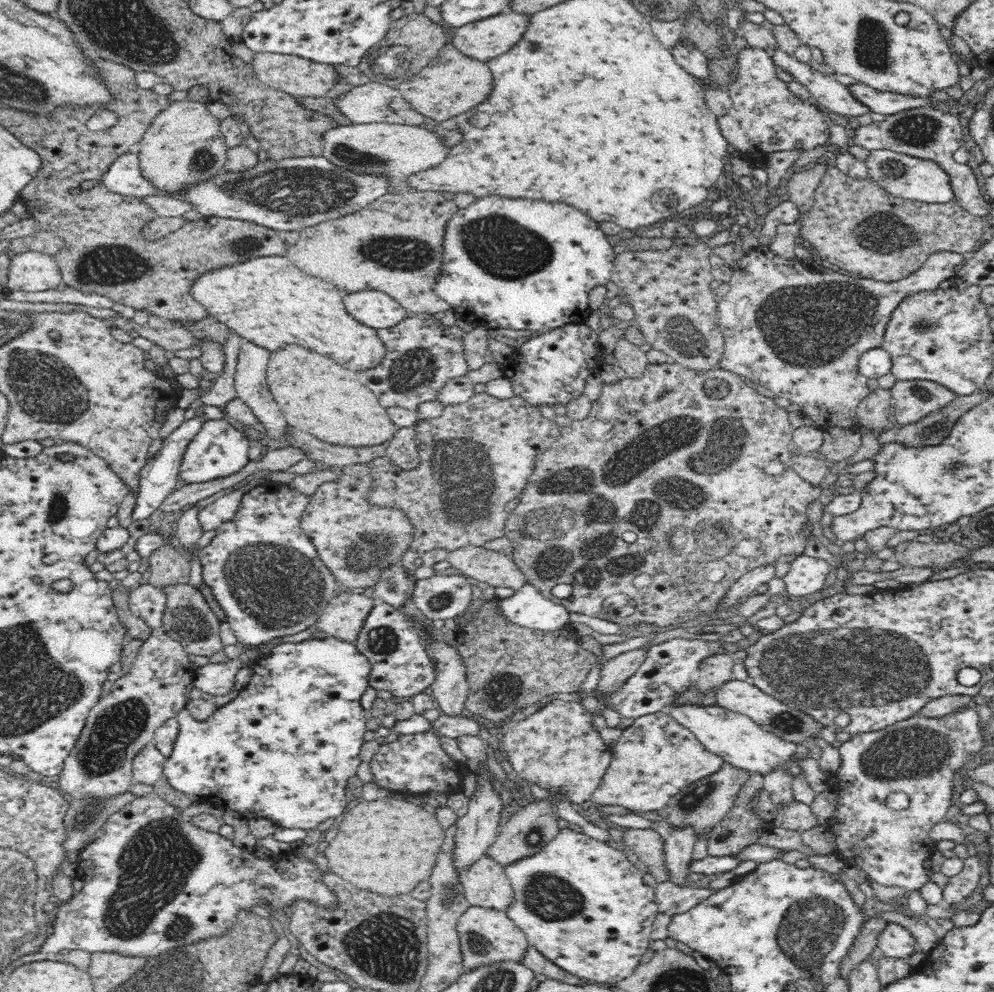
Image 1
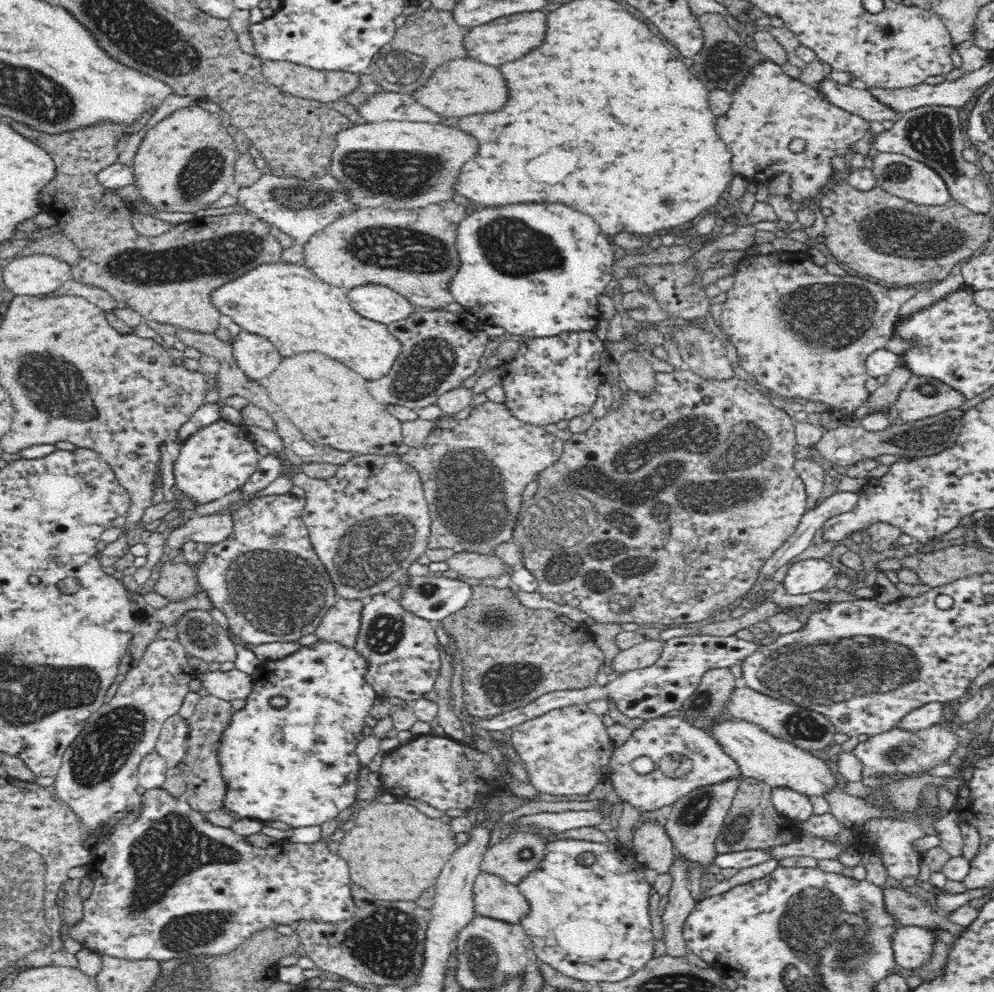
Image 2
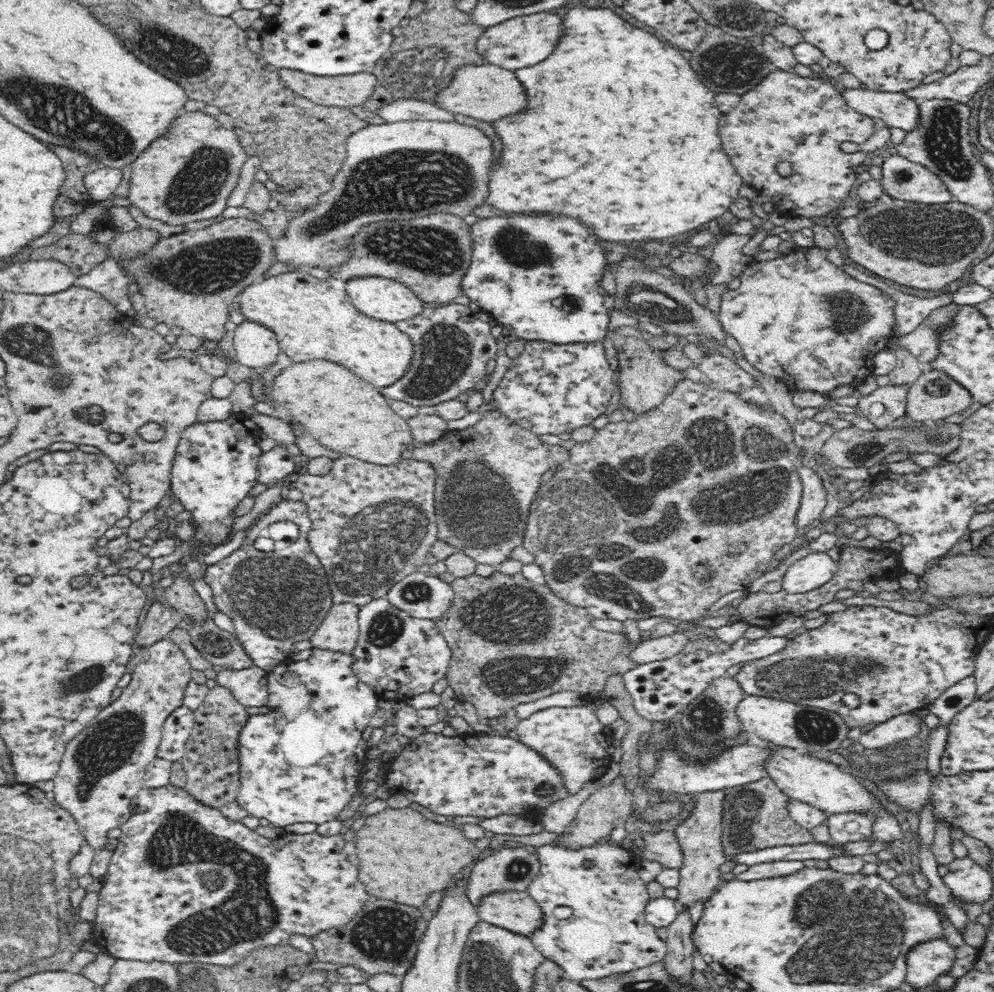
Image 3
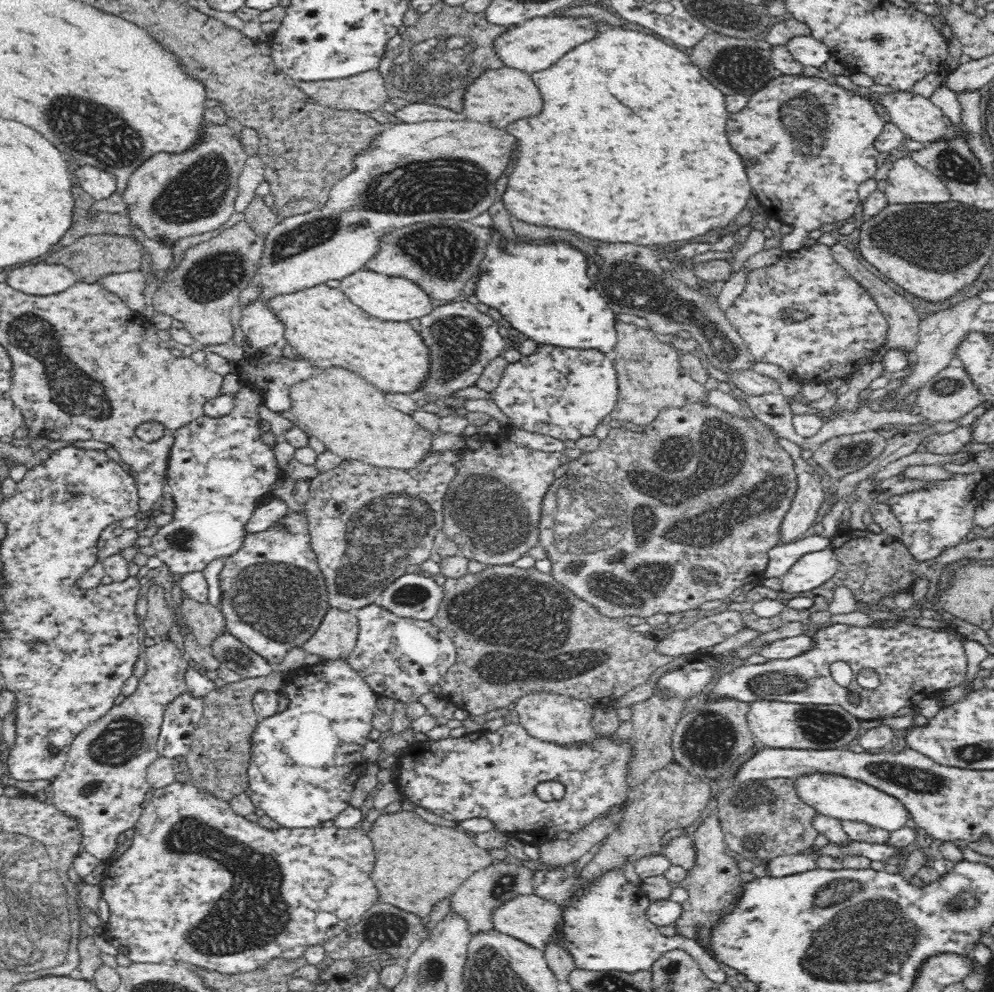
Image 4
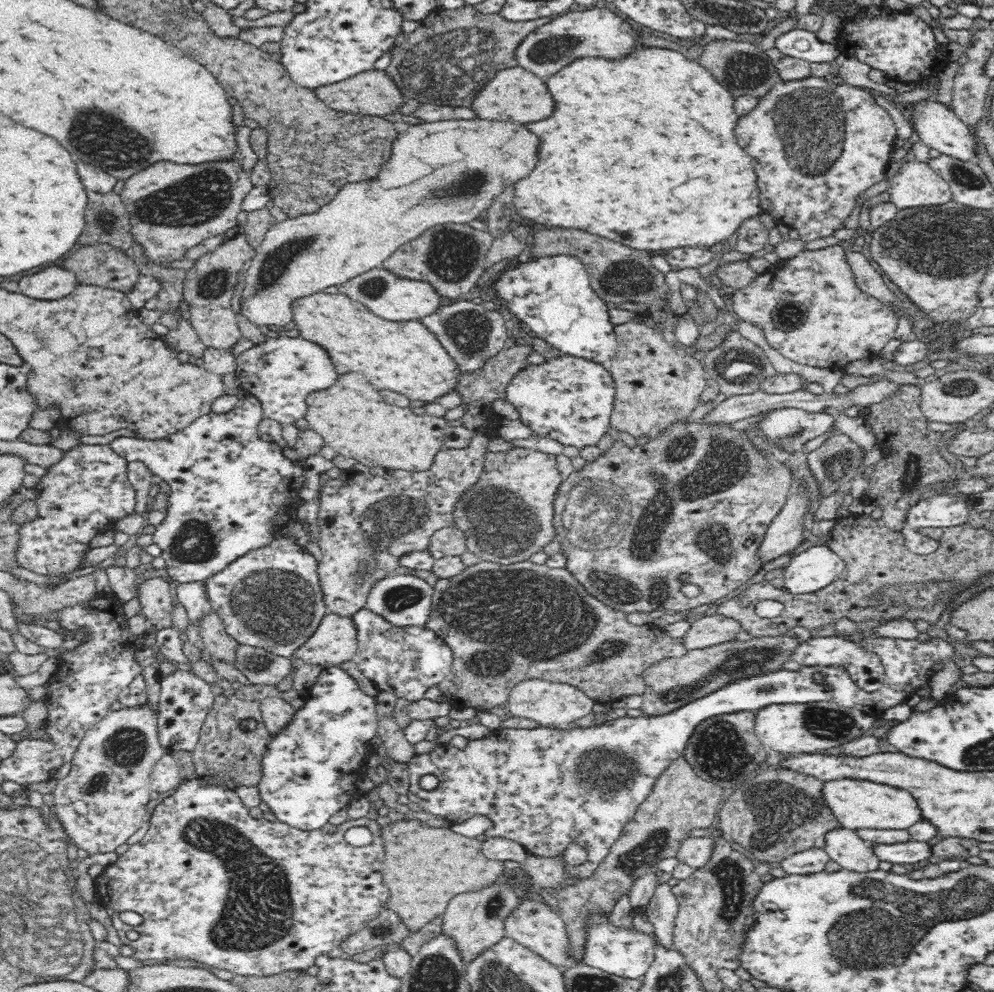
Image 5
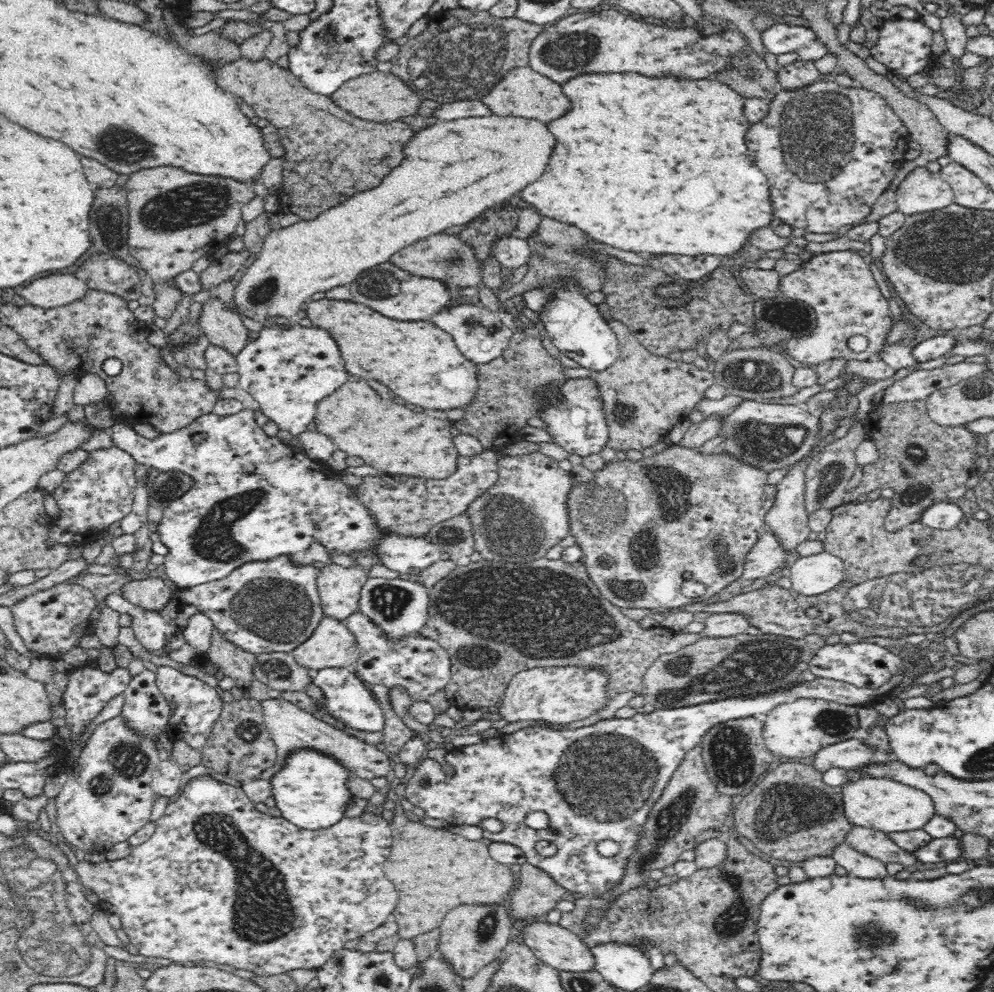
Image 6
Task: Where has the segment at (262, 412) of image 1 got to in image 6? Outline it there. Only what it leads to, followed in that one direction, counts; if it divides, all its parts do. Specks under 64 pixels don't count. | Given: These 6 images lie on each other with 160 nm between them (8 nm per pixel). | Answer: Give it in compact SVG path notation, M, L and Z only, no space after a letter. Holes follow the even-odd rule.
M512 116L450 120L420 130L404 145L402 164L393 168L380 186L355 192L348 200L325 210L316 218L301 219L291 226L277 226L270 231L256 260L246 268L236 286L234 306L230 311L236 309L240 315L260 323L275 318L286 324L287 319L298 315L313 294L349 286L362 272L388 261L403 247L451 226L470 223L495 204L509 199L530 182L538 180L548 166L554 144L556 140L548 132L546 124Z

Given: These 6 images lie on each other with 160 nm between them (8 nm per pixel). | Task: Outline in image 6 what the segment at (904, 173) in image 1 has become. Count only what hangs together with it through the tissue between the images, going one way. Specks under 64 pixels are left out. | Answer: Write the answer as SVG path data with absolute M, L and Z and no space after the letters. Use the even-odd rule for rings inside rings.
M915 168L895 190L897 210L906 216L946 208L955 202L952 187L936 172Z

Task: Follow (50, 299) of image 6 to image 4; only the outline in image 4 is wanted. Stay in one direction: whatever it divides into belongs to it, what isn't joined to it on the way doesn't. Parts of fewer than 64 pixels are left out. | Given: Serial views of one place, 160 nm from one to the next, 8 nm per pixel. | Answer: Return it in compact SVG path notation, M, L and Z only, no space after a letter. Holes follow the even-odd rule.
M31 263L10 270L6 283L12 289L26 295L50 296L59 294L77 284L78 278L72 269L63 264Z

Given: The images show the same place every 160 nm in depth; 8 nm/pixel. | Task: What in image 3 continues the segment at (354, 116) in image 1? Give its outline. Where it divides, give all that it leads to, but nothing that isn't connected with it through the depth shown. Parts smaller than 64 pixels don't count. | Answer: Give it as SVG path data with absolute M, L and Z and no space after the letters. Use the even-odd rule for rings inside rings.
M400 98L377 111L380 118L386 122L400 122L404 120L440 120L440 122L452 122L454 114L448 110L442 110L438 105L424 99L412 100L412 98Z

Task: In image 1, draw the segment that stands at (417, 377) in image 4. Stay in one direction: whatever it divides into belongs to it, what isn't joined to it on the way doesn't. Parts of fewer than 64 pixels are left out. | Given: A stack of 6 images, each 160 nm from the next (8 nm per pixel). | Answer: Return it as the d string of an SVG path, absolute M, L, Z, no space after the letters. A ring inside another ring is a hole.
M259 256L240 264L212 269L196 277L196 282L192 284L192 296L196 303L204 306L209 320L226 326L240 337L266 350L280 350L286 344L300 344L332 358L344 358L344 362L338 364L352 366L350 370L358 372L377 367L386 356L386 347L380 343L377 330L358 323L348 315L342 294L336 286L300 271L285 256Z

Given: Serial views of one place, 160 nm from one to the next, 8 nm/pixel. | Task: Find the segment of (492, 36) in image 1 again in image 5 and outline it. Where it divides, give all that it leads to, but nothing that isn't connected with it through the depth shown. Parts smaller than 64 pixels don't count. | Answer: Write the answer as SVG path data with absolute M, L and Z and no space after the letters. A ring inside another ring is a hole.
M585 8L583 11L572 11L564 13L563 15L556 16L555 19L543 24L529 32L521 40L521 43L516 47L515 57L517 65L536 74L540 78L558 74L558 70L562 70L564 66L570 64L576 59L584 57L604 57L604 59L617 59L625 57L639 49L642 45L638 38L638 30L634 30L624 19L616 15L614 12L607 8Z

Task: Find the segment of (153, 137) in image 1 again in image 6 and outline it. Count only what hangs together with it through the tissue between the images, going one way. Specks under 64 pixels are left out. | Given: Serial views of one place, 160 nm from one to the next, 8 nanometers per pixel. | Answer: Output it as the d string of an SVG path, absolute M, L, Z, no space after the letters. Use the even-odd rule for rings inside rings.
M160 166L160 168L147 168L132 173L124 189L127 192L129 208L127 234L129 253L140 261L141 267L154 282L156 300L152 308L156 316L168 321L184 294L172 283L172 280L182 272L188 272L192 268L192 263L198 258L216 254L218 247L230 238L242 218L242 207L255 196L253 187L228 177L198 176L182 168Z

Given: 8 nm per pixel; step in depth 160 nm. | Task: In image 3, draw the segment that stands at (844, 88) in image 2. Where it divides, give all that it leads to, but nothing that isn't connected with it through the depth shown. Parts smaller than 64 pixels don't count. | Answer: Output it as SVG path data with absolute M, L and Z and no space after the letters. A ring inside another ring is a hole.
M844 89L841 92L846 104L860 114L870 118L884 120L888 127L901 128L906 132L916 130L919 117L919 108L916 101L908 98L902 92L882 92L872 89Z

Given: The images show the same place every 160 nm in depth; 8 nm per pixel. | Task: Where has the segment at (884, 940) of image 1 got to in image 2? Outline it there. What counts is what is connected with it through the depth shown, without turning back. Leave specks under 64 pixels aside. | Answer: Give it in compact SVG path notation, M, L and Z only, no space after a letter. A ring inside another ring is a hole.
M903 926L898 927L891 934L892 950L895 961L906 970L915 970L920 968L924 963L928 962L931 957L932 943L938 937L939 930L936 929L936 935L932 933L931 929L926 929L919 926Z

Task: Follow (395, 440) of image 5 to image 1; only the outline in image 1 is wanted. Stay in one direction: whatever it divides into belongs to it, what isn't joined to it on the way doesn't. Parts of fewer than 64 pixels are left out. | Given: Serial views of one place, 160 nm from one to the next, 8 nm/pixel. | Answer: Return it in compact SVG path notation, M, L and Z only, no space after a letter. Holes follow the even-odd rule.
M288 344L286 348L270 354L266 376L270 386L269 391L274 400L280 404L288 424L316 436L318 440L348 447L369 447L388 442L398 430L388 417L387 410L379 404L377 396L358 382L356 372L346 370L344 366L336 364L334 360L322 354L300 348L296 344Z

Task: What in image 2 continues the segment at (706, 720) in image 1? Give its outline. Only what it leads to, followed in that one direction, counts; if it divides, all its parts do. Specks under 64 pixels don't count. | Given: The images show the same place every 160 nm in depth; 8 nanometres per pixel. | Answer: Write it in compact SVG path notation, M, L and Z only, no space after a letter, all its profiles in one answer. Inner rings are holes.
M723 720L710 726L707 732L736 761L742 777L766 782L772 788L790 788L806 797L825 797L837 788L837 781L829 769L830 763L764 731L761 726L746 720Z

